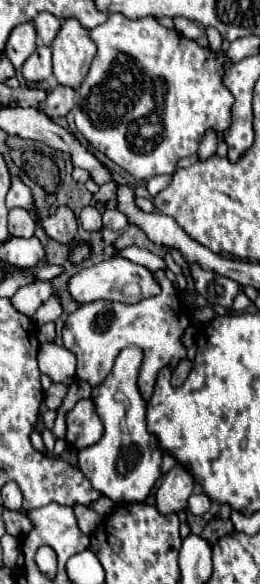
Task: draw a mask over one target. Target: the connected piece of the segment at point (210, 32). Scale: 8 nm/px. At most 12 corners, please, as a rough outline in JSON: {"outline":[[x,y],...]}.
{"outline":[[207,26],[209,48],[221,54],[221,34],[215,28]]}

